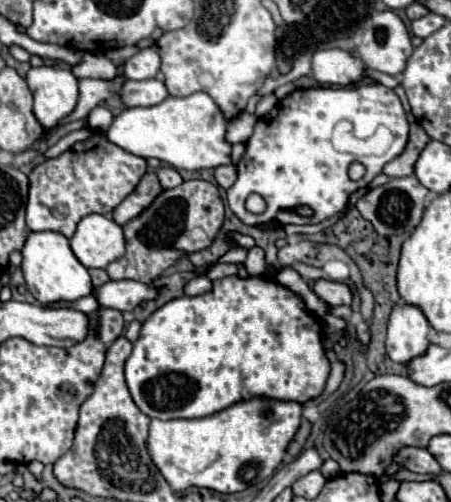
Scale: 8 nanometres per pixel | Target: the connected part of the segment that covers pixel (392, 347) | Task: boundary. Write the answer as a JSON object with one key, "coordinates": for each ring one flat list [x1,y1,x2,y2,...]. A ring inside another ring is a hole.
{"coordinates":[[396,303,388,321,386,349,392,361,406,365,412,357,422,355,428,347,428,319,420,307,408,307,408,303]]}

